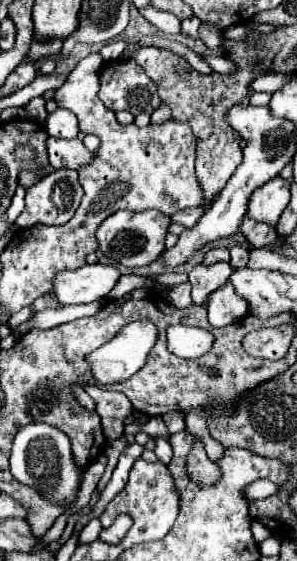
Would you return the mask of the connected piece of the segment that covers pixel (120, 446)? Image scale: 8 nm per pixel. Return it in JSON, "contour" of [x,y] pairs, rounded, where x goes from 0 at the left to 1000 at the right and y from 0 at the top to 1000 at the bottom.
{"contour":[[[411,777],[407,781],[370,788],[364,797],[357,799],[354,807],[364,815],[364,825],[354,834],[354,843],[347,845],[323,870],[333,877],[347,875],[347,872],[370,857],[380,838],[397,825],[401,813],[424,799],[424,795],[428,790],[421,786],[421,781]]]}

